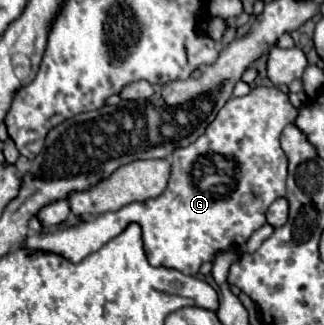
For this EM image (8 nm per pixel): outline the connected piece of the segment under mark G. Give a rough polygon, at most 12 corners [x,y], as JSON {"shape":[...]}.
{"shape":[[279,88],[229,98],[171,156],[159,198],[31,232],[81,262],[129,224],[151,266],[195,276],[285,196]]}

